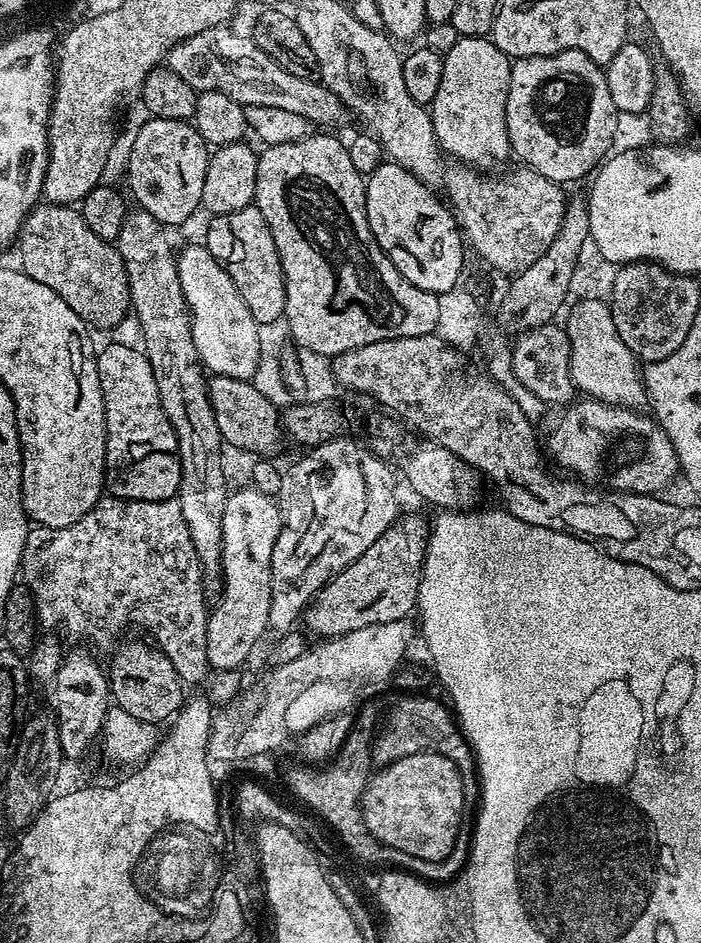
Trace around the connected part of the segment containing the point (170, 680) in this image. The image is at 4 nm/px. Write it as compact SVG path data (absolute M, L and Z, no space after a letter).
M132 640L129 644L123 644L115 649L117 652L112 656L112 665L106 668L114 704L142 722L160 726L163 720L171 721L185 703L186 688L170 658L166 658L166 654L151 643L148 645L140 640Z

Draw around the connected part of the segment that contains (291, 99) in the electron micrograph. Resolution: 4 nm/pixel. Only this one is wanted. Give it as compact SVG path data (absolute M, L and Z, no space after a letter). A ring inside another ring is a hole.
M228 26L211 28L183 40L169 52L167 67L197 93L224 93L244 107L254 105L280 108L302 116L314 126L336 126L347 122L350 118L348 108L321 81L290 74L262 51L253 37L244 38L230 29Z

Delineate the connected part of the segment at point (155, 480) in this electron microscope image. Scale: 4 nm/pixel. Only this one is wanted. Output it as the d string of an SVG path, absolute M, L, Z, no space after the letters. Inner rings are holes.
M113 342L106 344L96 353L96 365L104 403L107 491L117 500L171 500L179 490L179 446L159 401L154 370L143 351Z

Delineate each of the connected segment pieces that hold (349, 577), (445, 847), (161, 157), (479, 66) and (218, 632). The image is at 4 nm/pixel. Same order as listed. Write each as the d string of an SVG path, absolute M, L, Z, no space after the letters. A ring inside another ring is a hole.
M418 513L400 514L360 558L337 572L308 603L302 617L316 638L341 636L362 626L411 617L416 608L430 524Z
M422 752L395 760L376 771L380 772L373 771L365 783L362 801L364 824L372 832L374 839L394 850L403 850L411 856L423 856L426 862L447 860L448 855L456 849L456 840L462 831L460 823L463 822L466 811L463 778L460 776L459 766L437 752Z
M148 118L136 132L132 149L128 152L128 188L139 207L149 212L158 224L184 226L190 214L201 207L202 182L206 182L206 166L210 155L209 145L204 143L199 132L188 120L167 120Z
M462 36L458 42L454 42L454 46L450 46L450 50L443 53L444 65L442 66L442 83L438 86L438 94L434 94L434 102L430 106L430 113L433 122L433 132L436 135L436 143L439 144L440 151L449 156L453 161L461 164L467 164L470 168L477 170L496 170L510 160L512 152L512 143L508 141L508 131L506 130L506 98L510 90L510 74L512 73L512 60L502 50L498 50L498 46L488 36Z
M240 486L229 495L222 514L221 570L223 588L208 614L206 658L209 669L243 669L256 643L269 631L270 562L280 533L280 505L264 492ZM237 490L237 492L236 492Z

